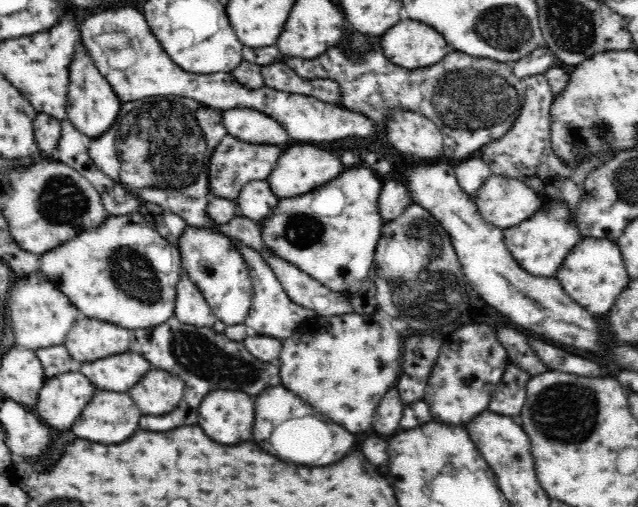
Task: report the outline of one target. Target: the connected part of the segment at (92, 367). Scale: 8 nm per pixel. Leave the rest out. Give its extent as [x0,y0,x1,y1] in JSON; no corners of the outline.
[80,352,150,392]

